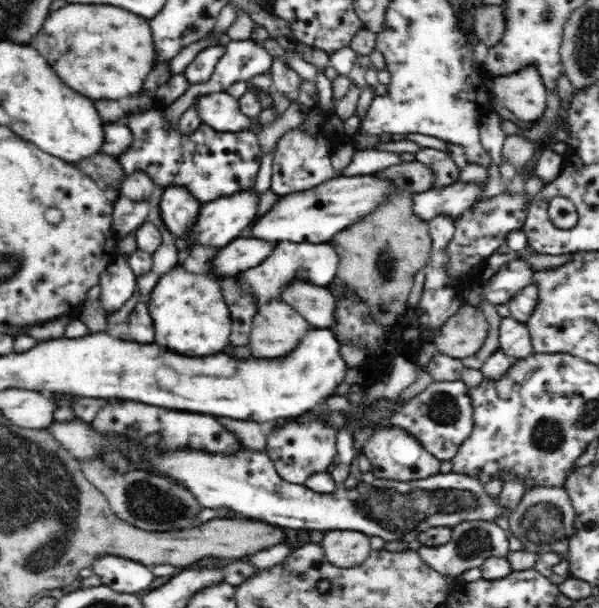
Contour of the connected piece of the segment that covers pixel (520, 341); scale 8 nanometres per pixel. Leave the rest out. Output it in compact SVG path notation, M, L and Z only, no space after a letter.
M511 316L500 321L498 340L500 350L512 358L525 359L534 352L526 323L521 323Z

